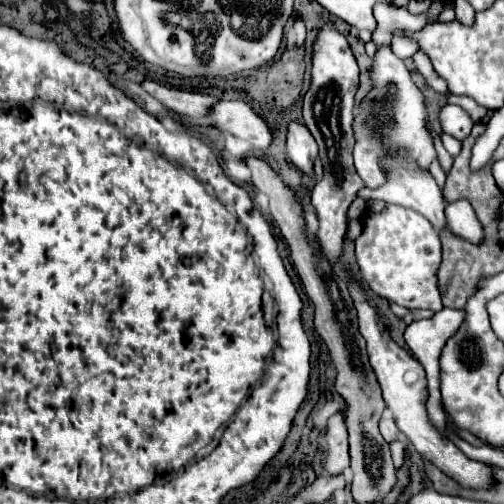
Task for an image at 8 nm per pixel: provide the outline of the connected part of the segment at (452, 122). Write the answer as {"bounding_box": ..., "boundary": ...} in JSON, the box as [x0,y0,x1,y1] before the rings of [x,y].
{"bounding_box":[438,105,472,135],"boundary":[[[444,105],[438,113],[440,129],[448,135],[468,135],[472,129],[470,117],[458,105]]]}

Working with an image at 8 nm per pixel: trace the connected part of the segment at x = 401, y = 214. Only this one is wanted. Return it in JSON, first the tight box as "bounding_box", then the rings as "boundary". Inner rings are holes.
{"bounding_box":[356,203,442,309],"boundary":[[[386,203],[380,213],[366,211],[362,217],[362,235],[356,239],[356,263],[366,287],[378,297],[406,309],[442,309],[436,287],[440,237],[430,221],[412,209]]]}

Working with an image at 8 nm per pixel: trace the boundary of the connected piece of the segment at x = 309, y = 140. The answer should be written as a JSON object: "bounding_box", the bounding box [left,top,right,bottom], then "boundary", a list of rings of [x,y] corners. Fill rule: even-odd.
{"bounding_box":[286,119,318,173],"boundary":[[[292,119],[288,123],[288,139],[286,139],[286,151],[290,161],[304,173],[312,173],[312,163],[318,157],[318,147],[306,125],[298,119]]]}

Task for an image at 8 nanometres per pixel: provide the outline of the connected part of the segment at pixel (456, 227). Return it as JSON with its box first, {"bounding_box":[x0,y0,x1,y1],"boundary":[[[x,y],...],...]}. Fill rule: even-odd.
{"bounding_box":[446,199,484,245],"boundary":[[[462,199],[462,201],[454,201],[454,203],[448,203],[446,205],[446,219],[448,219],[448,225],[450,229],[470,241],[472,245],[480,245],[484,241],[484,229],[482,229],[482,223],[478,221],[472,205]]]}

